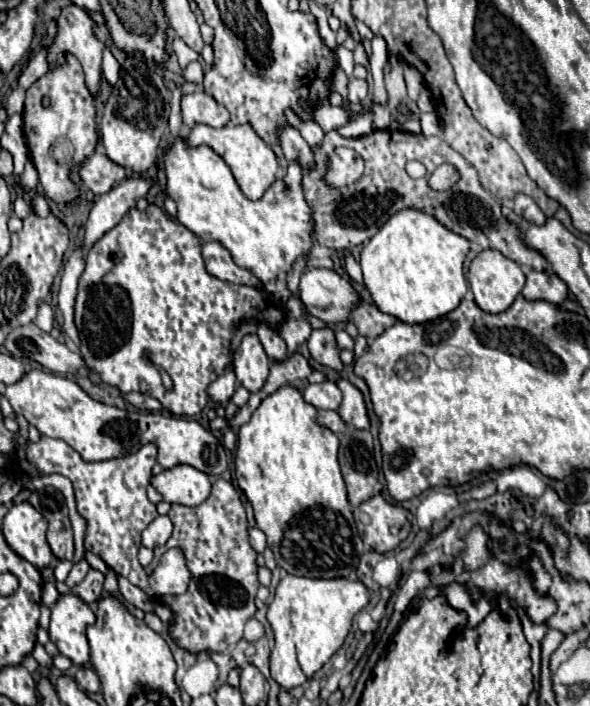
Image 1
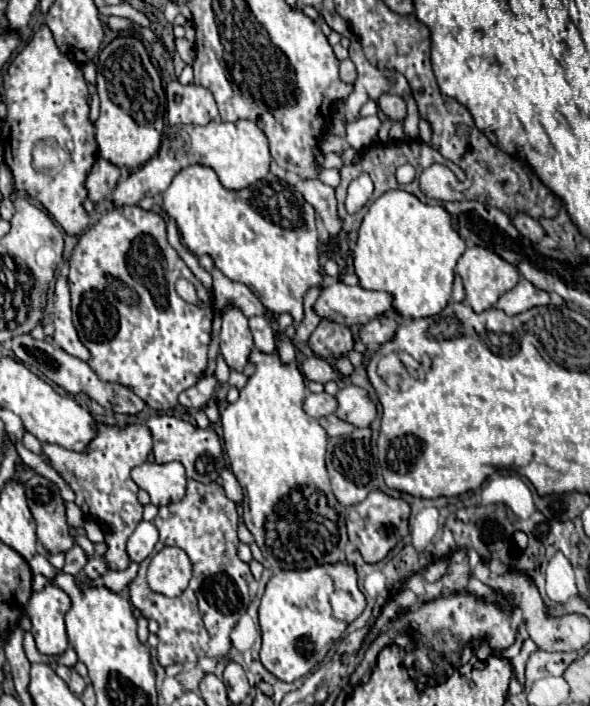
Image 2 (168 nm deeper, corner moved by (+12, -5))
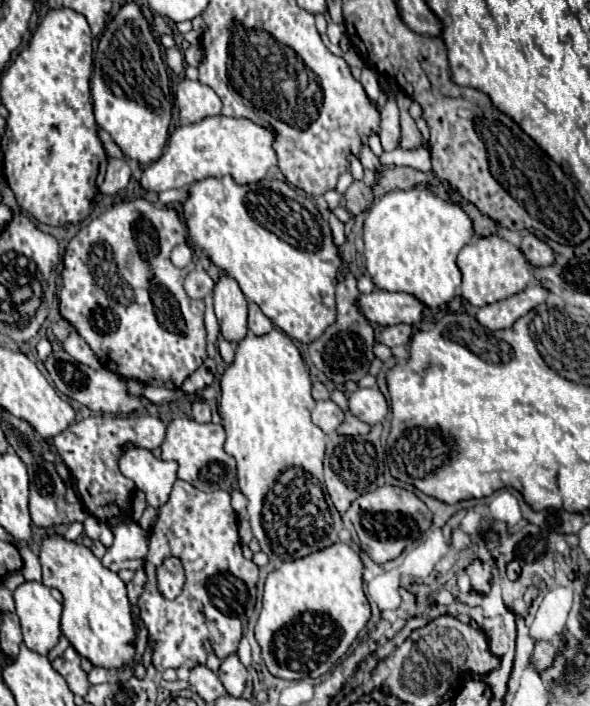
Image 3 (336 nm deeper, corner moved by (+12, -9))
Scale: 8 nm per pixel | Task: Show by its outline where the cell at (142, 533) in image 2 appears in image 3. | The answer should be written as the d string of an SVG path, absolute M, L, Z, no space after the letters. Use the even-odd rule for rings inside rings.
M134 522L120 524L112 532L114 532L114 544L108 548L106 556L101 559L102 564L106 568L110 568L112 572L120 572L124 568L140 570L144 566L144 558L146 558L146 552L148 552L148 534L138 524L134 524Z

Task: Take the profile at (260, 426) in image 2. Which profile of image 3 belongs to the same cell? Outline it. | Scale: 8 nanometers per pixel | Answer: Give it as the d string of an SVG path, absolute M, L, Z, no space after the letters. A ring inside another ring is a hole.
M272 328L262 336L246 334L236 344L234 360L220 376L218 410L226 430L224 450L238 462L238 486L248 498L248 518L254 538L260 542L262 552L266 552L272 562L296 560L334 544L340 532L338 526L342 526L342 522L334 518L324 498L322 460L326 450L326 434L310 420L310 412L316 406L310 390L312 380L296 344L278 328Z

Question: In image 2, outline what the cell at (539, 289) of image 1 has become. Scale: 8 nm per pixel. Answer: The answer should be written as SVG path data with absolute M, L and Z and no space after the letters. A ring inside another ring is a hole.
M522 278L508 294L504 294L498 300L496 306L502 308L508 316L516 316L534 306L546 306L546 304L550 304L550 294L544 290L538 290L526 278Z

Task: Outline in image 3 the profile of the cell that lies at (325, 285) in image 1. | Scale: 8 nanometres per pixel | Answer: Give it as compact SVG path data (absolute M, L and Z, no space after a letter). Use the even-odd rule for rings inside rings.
M374 290L370 294L360 294L360 310L370 322L378 322L380 326L394 324L416 324L424 318L426 306L416 302L412 294Z

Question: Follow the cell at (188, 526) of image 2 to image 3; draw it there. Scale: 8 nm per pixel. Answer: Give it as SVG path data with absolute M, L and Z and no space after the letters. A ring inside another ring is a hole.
M176 480L168 502L158 508L158 520L150 530L144 570L148 574L148 582L144 594L138 600L138 608L140 608L140 618L148 630L148 640L154 644L152 664L156 670L164 672L166 668L180 668L180 666L194 668L196 664L206 664L210 650L220 660L238 650L238 642L242 638L242 624L256 606L258 566L242 556L236 512L230 506L230 494L226 490L200 492L192 484ZM164 554L174 554L186 568L186 584L182 588L182 594L176 596L174 600L164 600L162 594L156 594L156 566L162 564Z

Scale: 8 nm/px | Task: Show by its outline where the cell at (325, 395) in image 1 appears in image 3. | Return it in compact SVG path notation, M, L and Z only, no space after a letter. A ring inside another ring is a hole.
M320 400L312 412L312 422L318 428L322 428L328 436L336 434L342 420L344 420L344 412L332 400Z

